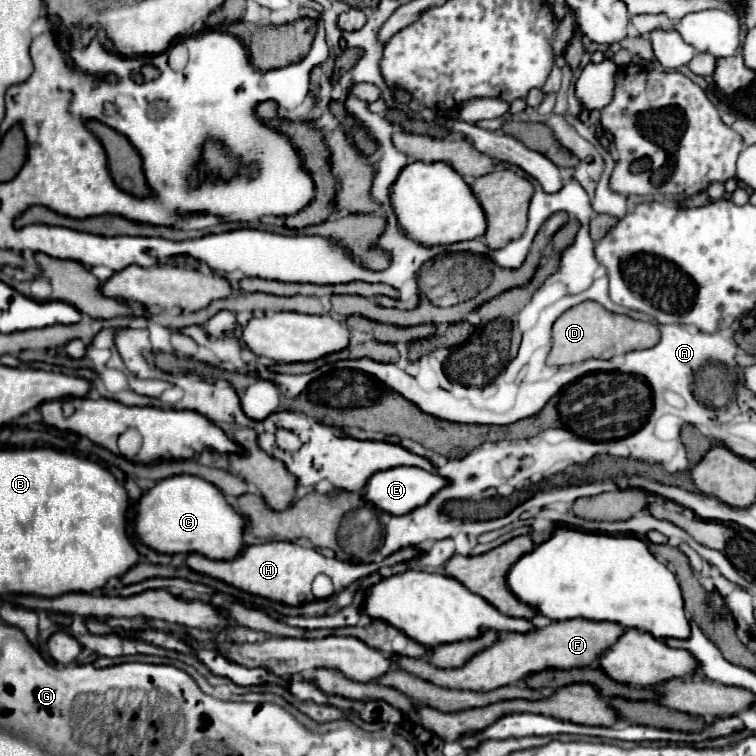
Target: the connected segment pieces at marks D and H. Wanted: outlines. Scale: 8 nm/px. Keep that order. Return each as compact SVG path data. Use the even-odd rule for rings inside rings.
M586 300L574 308L570 308L568 312L564 312L554 322L552 340L554 340L554 346L548 356L548 366L562 366L562 364L584 362L590 358L610 360L614 356L620 356L620 354L626 354L632 350L652 348L660 340L660 330L652 322L642 322L642 320L634 320L630 316L614 314L614 312L608 312L602 304Z
M266 542L266 544L256 544L256 546L248 546L242 550L242 554L234 560L210 560L206 556L200 554L190 554L188 556L188 566L196 572L208 574L212 578L218 578L238 590L256 594L256 596L264 596L288 606L300 606L300 604L308 604L314 600L310 586L316 574L326 574L330 576L330 580L334 582L334 592L340 592L342 588L350 586L352 582L378 572L382 566L394 566L398 562L408 562L412 558L416 558L420 552L418 548L402 548L400 552L390 554L388 558L384 558L380 564L350 564L350 562L342 562L336 558L324 558L320 552L316 552L314 548L304 548L292 542Z

